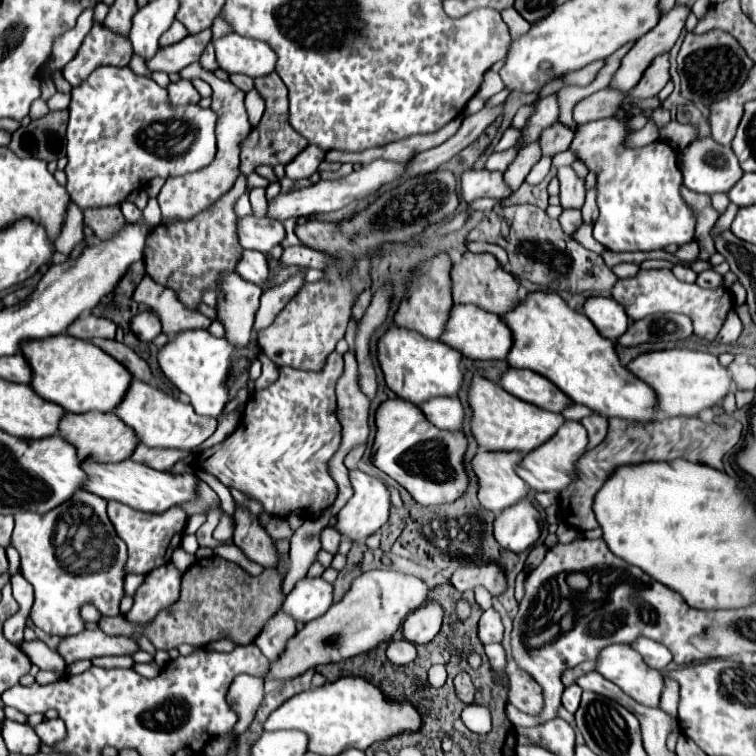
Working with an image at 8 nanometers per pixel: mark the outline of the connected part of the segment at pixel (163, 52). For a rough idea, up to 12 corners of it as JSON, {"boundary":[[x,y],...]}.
{"boundary":[[210,29],[162,47],[146,65],[178,73],[200,59]]}

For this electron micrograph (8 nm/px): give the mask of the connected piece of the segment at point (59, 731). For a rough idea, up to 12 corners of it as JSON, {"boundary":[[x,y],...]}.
{"boundary":[[44,719],[34,731],[46,745],[66,737],[62,719]]}

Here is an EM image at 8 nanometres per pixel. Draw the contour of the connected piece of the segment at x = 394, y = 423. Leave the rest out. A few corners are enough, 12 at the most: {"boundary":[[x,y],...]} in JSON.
{"boundary":[[402,399],[376,413],[374,467],[420,505],[468,491],[468,439]]}

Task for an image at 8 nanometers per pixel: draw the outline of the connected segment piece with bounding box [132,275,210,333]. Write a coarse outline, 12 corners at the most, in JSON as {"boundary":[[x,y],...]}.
{"boundary":[[150,275],[132,299],[156,311],[164,333],[208,329],[208,317],[184,309]]}

